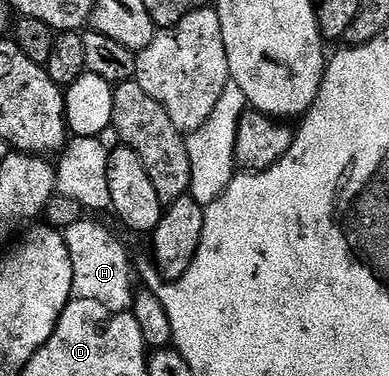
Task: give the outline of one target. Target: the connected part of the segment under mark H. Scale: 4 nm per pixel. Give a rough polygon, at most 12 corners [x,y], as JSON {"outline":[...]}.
{"outline":[[90,218],[63,233],[72,297],[130,311],[124,244]]}

